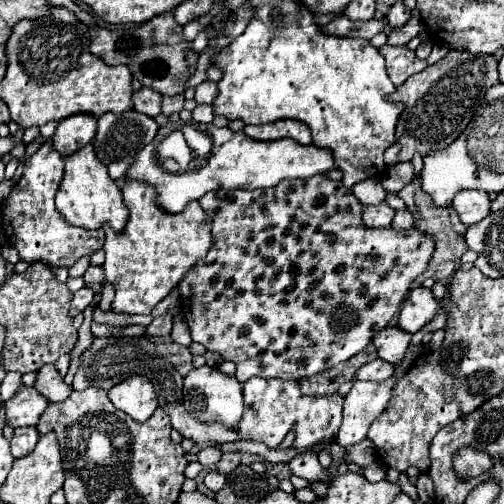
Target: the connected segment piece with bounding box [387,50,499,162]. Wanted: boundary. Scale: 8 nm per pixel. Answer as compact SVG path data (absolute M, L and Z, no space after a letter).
M451 50L445 58L397 86L393 96L387 98L405 106L395 130L395 144L401 146L399 162L409 162L415 152L425 156L447 148L471 122L473 112L477 104L481 104L485 92L497 82L499 72L493 56L471 54L469 50Z

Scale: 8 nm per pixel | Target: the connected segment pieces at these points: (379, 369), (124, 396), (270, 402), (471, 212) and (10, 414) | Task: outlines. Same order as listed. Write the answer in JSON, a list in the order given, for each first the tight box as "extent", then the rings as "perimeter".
[{"extent":[355,358,393,382],"perimeter":[[[377,358],[377,360],[361,366],[355,376],[357,376],[357,380],[375,380],[375,382],[381,382],[381,380],[389,378],[391,374],[393,374],[393,366],[387,364],[385,360],[381,360],[381,358]]]},{"extent":[109,374,157,422],"perimeter":[[[135,374],[113,386],[109,390],[109,398],[115,408],[123,410],[137,422],[145,422],[157,408],[157,394],[153,382],[143,374]]]},{"extent":[239,378,343,452],"perimeter":[[[251,378],[243,384],[245,396],[245,412],[239,422],[239,436],[241,440],[261,442],[267,448],[277,448],[287,432],[297,426],[297,436],[293,448],[297,452],[305,452],[317,442],[335,440],[341,428],[341,412],[343,412],[343,396],[341,394],[327,394],[327,396],[305,396],[301,394],[299,382],[295,380],[267,380],[267,378]]]},{"extent":[453,190,489,226],"perimeter":[[[461,190],[453,198],[453,206],[461,222],[471,226],[489,214],[489,194],[481,190]]]},{"extent":[5,386,51,428],"perimeter":[[[21,386],[19,392],[5,402],[5,410],[7,410],[7,424],[11,424],[13,428],[17,426],[37,426],[41,414],[45,412],[45,408],[51,402],[41,396],[33,386]]]}]

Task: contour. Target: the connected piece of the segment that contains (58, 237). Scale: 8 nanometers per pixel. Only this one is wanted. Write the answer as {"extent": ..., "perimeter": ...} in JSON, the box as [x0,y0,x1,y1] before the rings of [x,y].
{"extent":[1,142,103,268],"perimeter":[[[45,142],[25,164],[21,180],[13,186],[11,194],[1,204],[1,226],[7,234],[11,246],[17,250],[19,258],[33,264],[43,262],[47,266],[71,268],[81,256],[93,254],[103,246],[103,230],[85,230],[67,224],[61,212],[55,208],[55,192],[63,176],[63,158],[57,154],[51,142]]]}

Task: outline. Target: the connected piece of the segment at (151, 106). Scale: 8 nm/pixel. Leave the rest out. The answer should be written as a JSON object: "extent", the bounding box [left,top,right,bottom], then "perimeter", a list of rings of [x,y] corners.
{"extent":[133,88,161,118],"perimeter":[[[141,88],[133,92],[133,108],[155,118],[161,112],[161,94],[153,88]]]}

